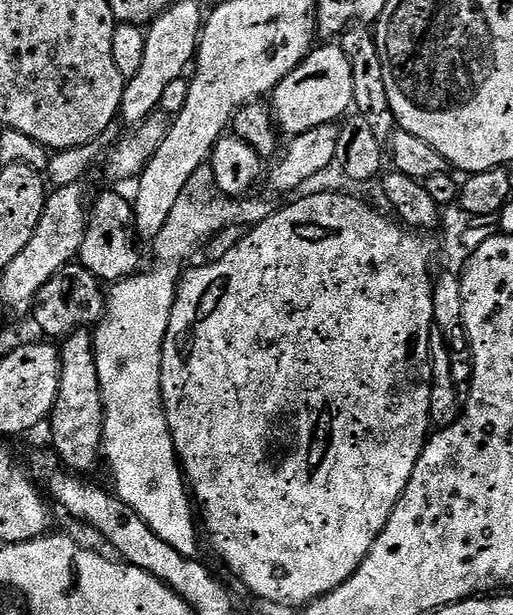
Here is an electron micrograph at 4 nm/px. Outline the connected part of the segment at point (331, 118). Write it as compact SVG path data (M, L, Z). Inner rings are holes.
M324 43L321 49L320 46L313 48L304 62L294 67L294 71L272 90L270 108L277 126L283 132L285 129L288 135L295 135L339 122L353 108L353 95L354 75L350 71L350 59L346 59L339 44Z

